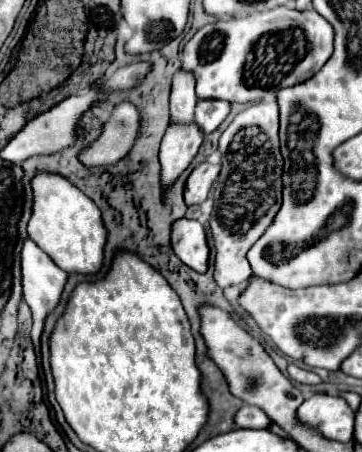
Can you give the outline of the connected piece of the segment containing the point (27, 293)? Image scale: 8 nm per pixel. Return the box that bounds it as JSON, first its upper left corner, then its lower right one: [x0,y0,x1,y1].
[21,237,67,349]

